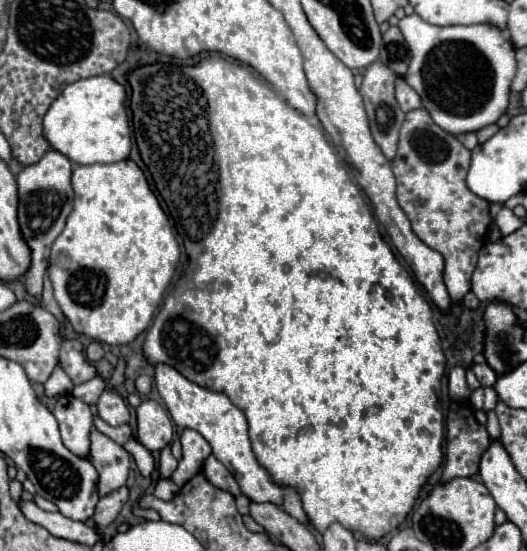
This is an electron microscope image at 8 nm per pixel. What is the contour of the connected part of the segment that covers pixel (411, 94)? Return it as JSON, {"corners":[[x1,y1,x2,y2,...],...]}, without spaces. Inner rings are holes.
{"corners":[[403,78,395,80,395,98,397,98,397,102,399,102,403,112,411,112,411,110,421,108,419,94]]}

